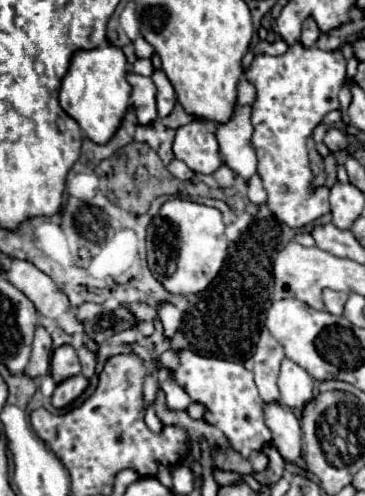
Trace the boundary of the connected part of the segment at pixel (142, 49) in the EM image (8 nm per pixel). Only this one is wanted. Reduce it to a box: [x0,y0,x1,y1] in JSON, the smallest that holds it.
[133,36,155,58]

